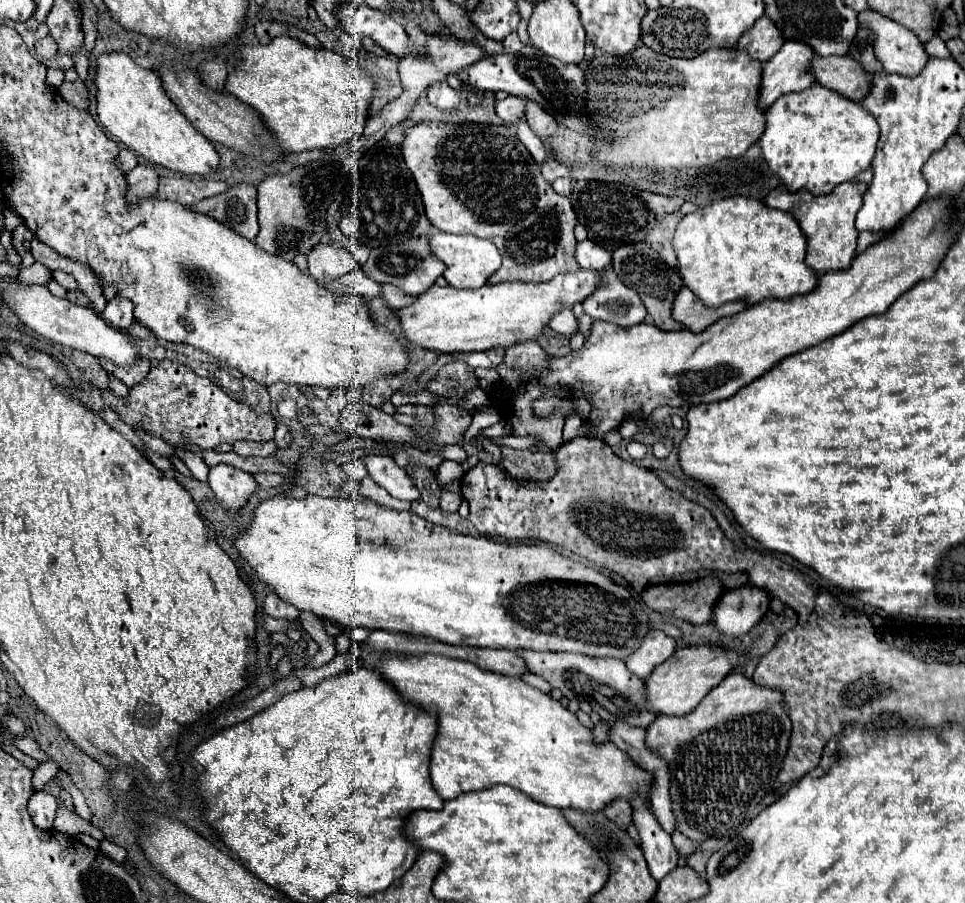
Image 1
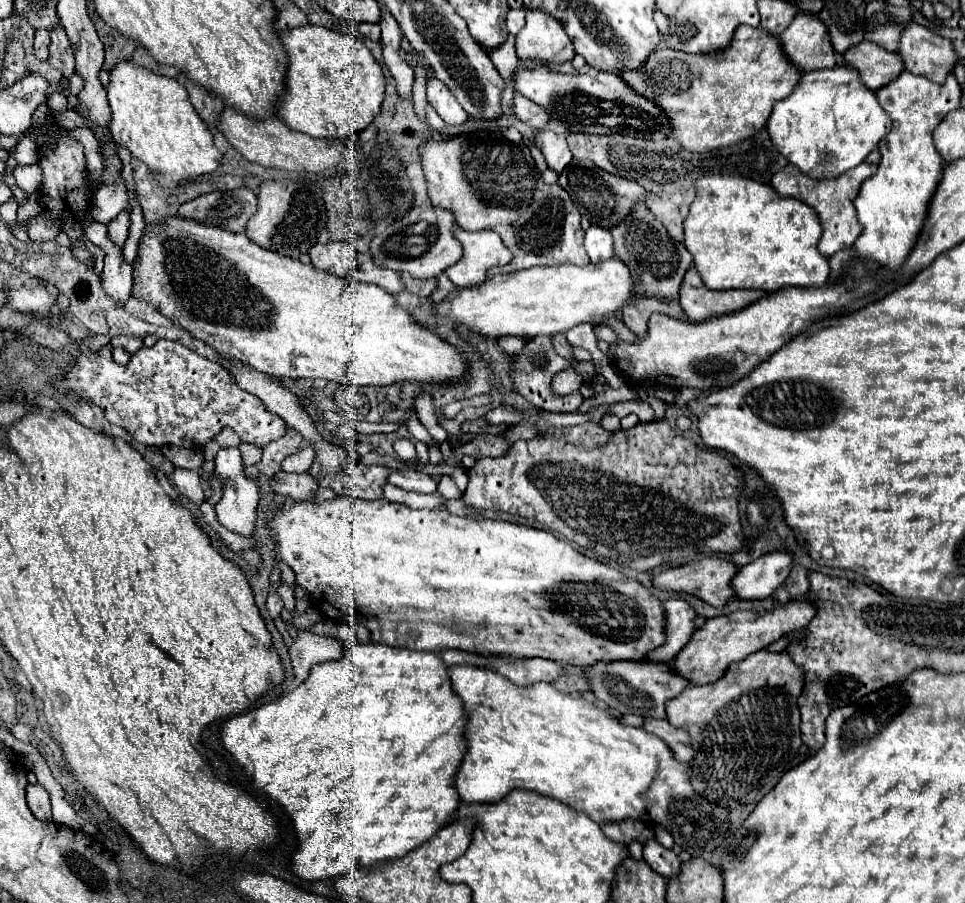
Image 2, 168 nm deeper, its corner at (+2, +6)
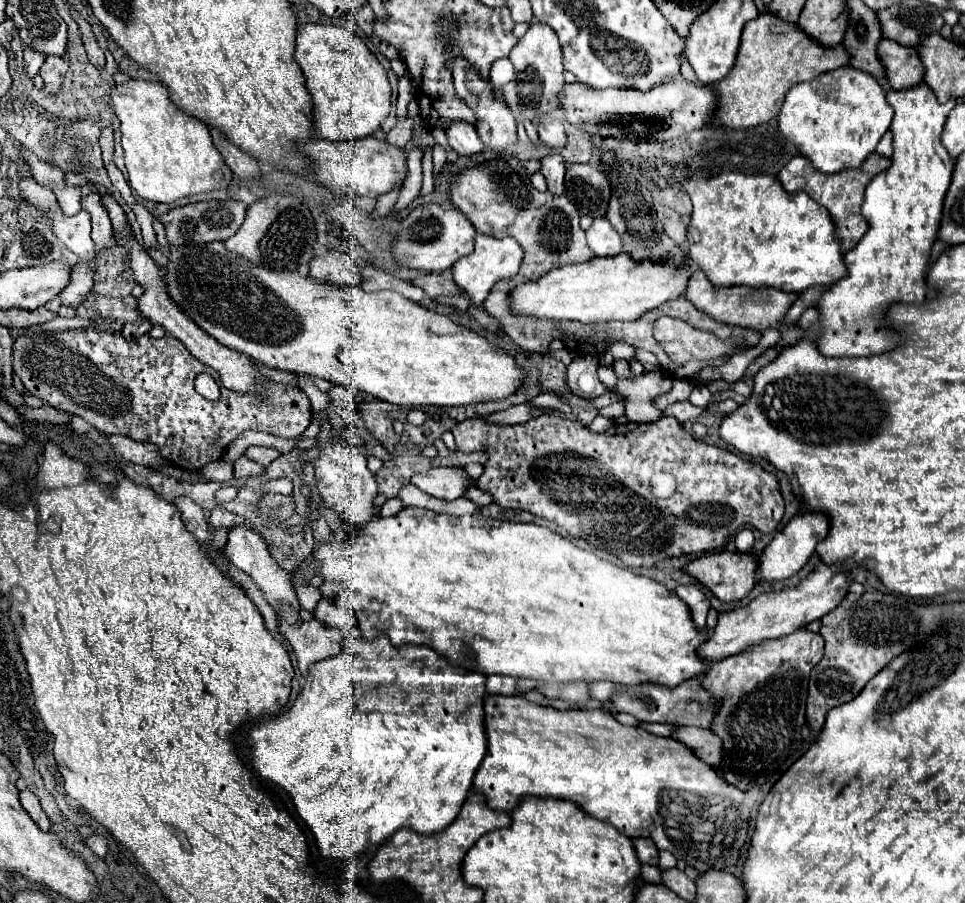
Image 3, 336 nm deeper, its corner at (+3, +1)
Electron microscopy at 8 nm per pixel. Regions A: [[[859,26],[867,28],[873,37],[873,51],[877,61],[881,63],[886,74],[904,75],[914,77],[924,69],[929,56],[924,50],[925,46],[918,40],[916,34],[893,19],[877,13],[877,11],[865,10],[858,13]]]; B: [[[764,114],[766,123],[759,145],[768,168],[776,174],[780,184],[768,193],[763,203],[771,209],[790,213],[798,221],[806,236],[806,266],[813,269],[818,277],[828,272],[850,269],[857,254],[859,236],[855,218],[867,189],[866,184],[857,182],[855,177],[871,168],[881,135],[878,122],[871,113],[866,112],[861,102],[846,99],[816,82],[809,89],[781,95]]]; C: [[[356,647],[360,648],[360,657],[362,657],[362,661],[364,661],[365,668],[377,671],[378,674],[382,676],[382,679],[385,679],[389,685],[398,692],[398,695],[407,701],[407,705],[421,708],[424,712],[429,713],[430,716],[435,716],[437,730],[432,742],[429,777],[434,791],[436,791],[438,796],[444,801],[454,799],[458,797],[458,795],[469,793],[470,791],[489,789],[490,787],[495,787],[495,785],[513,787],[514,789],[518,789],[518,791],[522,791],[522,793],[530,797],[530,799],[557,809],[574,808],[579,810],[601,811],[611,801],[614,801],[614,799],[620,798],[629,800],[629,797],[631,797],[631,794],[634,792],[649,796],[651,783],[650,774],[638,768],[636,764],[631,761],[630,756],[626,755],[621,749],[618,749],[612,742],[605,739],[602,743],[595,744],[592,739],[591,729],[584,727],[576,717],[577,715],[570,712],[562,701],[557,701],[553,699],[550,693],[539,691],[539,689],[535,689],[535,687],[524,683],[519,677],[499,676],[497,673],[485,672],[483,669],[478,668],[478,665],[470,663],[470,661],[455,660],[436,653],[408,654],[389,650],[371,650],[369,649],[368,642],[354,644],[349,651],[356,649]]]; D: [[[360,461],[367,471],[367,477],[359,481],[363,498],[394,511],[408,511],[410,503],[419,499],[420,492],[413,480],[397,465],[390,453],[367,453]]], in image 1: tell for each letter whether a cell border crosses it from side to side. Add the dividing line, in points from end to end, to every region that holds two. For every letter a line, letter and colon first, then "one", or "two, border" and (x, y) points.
A: one
B: two, border (854, 180), (842, 182), (829, 192), (819, 195), (805, 189), (794, 192), (780, 184)
C: one
D: two, border (367, 476), (382, 486), (392, 496), (399, 500), (410, 502)

